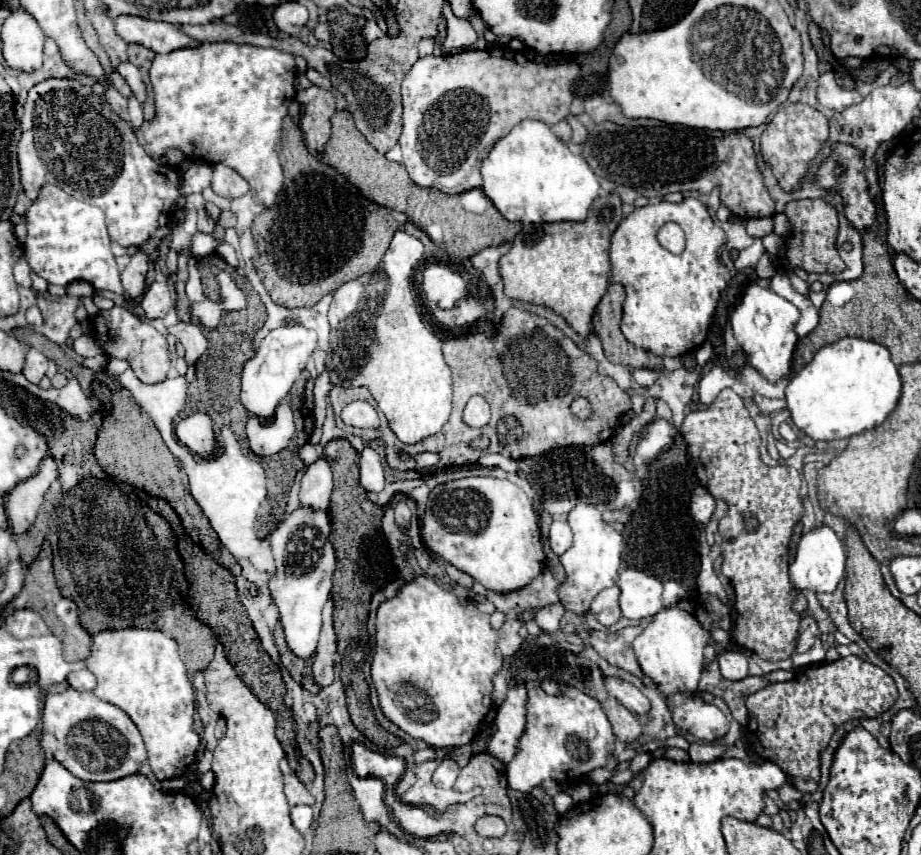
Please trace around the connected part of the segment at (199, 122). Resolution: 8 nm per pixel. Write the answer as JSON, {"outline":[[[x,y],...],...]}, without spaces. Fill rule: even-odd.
{"outline":[[[205,43],[199,49],[177,49],[157,55],[151,65],[157,113],[155,119],[143,123],[135,135],[153,159],[159,159],[169,147],[177,147],[189,159],[197,157],[211,165],[229,165],[249,183],[255,203],[269,207],[275,203],[283,185],[283,171],[277,153],[281,143],[281,121],[295,97],[295,73],[297,67],[293,55],[253,45]]]}

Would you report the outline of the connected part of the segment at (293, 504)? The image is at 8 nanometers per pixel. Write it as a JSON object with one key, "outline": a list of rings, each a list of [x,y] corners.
{"outline":[[[301,469],[297,472],[294,483],[290,489],[291,492],[289,492],[289,495],[288,495],[288,501],[286,504],[284,516],[281,519],[281,521],[279,521],[278,525],[282,521],[284,521],[287,517],[289,517],[290,514],[299,507],[299,493],[298,493],[298,491],[300,490],[300,482],[301,482],[301,478],[302,478],[304,472],[305,472],[304,469]]]}

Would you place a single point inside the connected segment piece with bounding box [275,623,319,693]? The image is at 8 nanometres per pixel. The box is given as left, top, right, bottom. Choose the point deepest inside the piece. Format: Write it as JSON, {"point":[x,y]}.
{"point":[300,669]}

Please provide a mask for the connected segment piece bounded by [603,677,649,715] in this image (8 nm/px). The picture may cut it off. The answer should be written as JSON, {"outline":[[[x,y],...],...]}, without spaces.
{"outline":[[[605,677],[603,679],[607,691],[611,697],[615,697],[621,705],[625,705],[629,711],[643,715],[649,711],[649,699],[631,683],[619,679],[619,677]]]}

